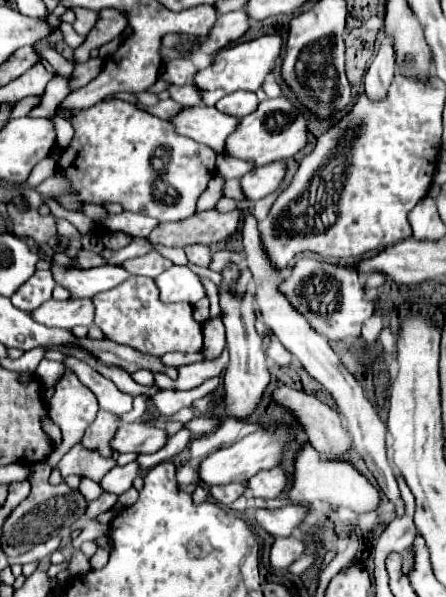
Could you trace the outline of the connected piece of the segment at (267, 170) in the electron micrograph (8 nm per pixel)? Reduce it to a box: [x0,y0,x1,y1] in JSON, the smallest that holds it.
[242,161,286,201]

